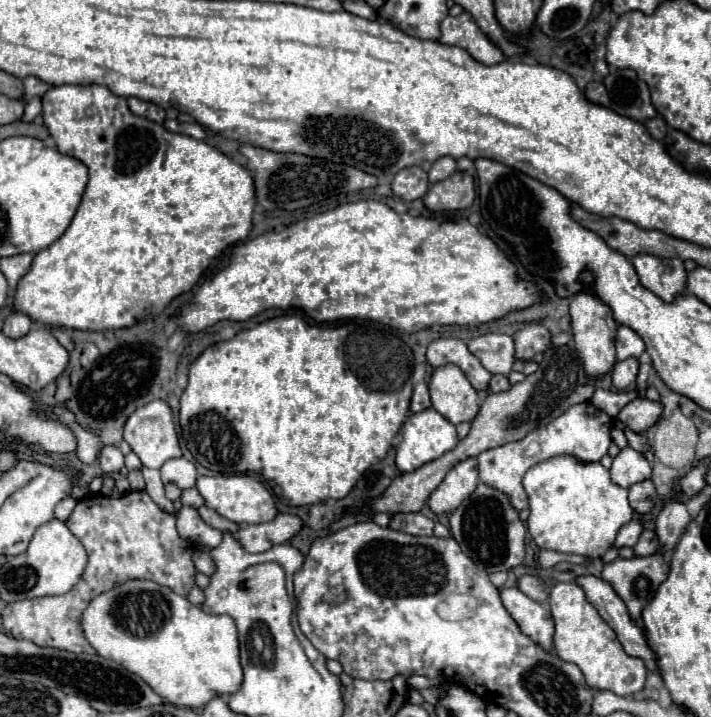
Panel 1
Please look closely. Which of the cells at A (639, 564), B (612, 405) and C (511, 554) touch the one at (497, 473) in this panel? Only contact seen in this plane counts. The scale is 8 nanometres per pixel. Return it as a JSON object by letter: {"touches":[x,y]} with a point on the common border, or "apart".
{"A":"apart","B":{"touches":[601,409]},"C":{"touches":[503,493]}}

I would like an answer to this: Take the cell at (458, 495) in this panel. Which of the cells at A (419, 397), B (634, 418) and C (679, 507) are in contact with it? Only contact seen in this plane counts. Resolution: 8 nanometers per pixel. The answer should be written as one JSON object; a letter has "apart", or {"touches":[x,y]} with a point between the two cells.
{"A":"apart","B":"apart","C":"apart"}

